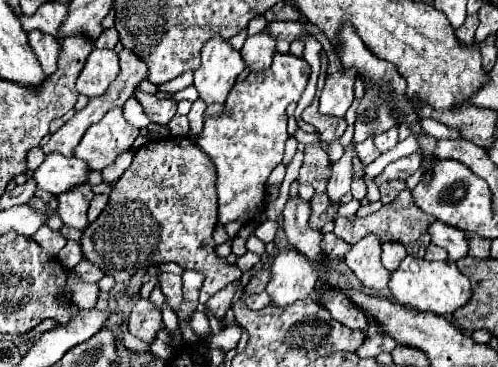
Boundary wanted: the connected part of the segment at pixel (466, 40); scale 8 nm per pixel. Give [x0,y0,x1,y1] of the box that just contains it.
[456,16,478,46]

